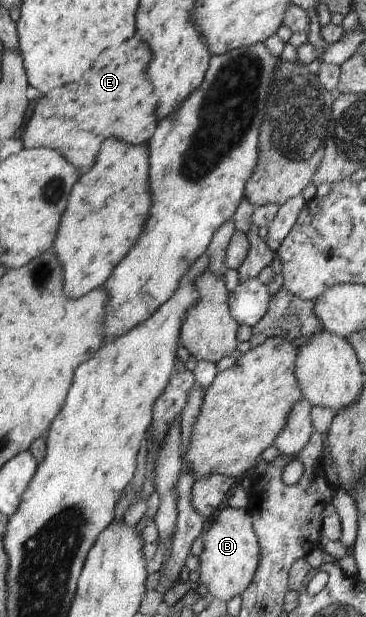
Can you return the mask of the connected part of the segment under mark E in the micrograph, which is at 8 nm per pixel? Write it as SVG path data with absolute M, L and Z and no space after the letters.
M137 32L116 49L106 49L78 83L70 83L46 93L26 123L24 148L58 149L78 171L94 165L96 153L106 137L116 137L130 145L147 144L158 125L158 95L144 77L150 49Z

